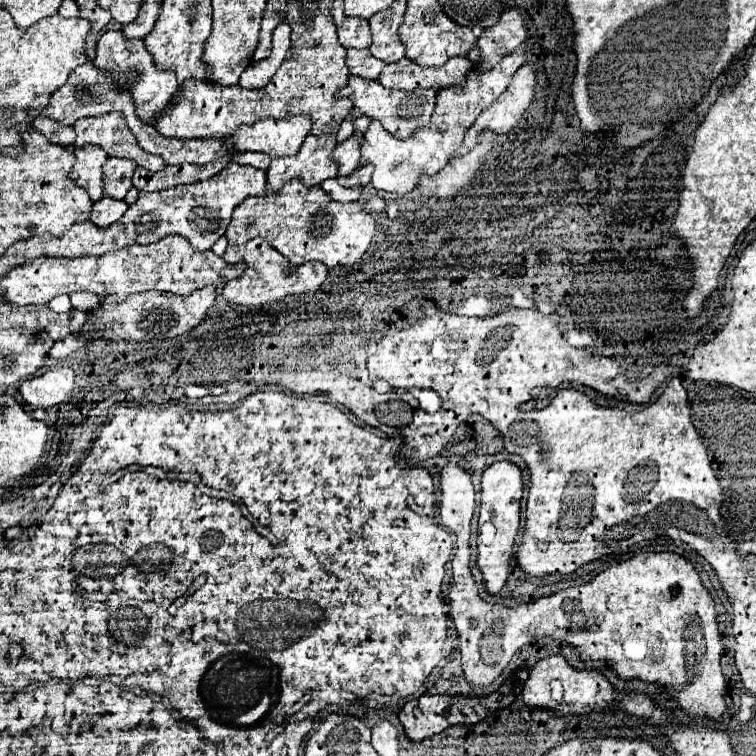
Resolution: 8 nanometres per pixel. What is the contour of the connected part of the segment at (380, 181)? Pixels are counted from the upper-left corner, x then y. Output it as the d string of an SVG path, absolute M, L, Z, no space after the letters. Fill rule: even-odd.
M516 49L514 53L502 57L502 61L488 71L472 69L464 85L442 89L438 93L438 101L436 101L430 123L426 127L420 127L408 139L396 139L388 135L388 131L378 121L372 121L360 145L362 149L360 165L368 165L368 163L374 165L374 176L378 177L371 179L372 186L378 191L406 195L414 189L414 183L420 171L426 171L430 175L438 173L450 161L450 157L460 149L462 139L466 131L474 125L476 117L494 103L494 99L508 87L514 73L524 63L526 63L526 49Z

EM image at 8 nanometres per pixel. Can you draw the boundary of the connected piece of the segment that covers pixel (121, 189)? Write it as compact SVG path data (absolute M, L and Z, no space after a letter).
M110 157L104 163L104 195L114 199L124 199L126 191L132 187L132 173L136 165L130 159Z

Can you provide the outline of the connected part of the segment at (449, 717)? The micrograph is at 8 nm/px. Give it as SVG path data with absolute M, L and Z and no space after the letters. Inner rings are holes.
M422 695L420 699L408 701L398 717L412 741L422 741L460 723L458 705L454 705L454 697L450 701L450 695Z

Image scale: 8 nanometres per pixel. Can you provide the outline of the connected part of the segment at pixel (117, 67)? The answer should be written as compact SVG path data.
M121 30L106 31L98 39L94 65L104 69L108 75L114 77L114 83L122 89L128 89L132 93L132 99L136 103L136 113L144 123L150 123L154 113L164 109L164 105L174 97L176 93L176 75L170 71L158 71L152 55L146 51L142 41L126 41Z

